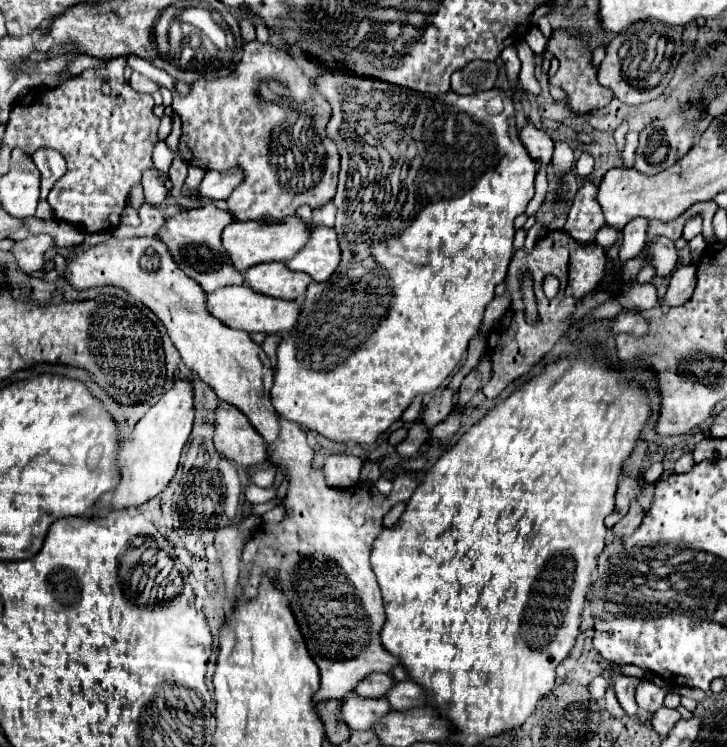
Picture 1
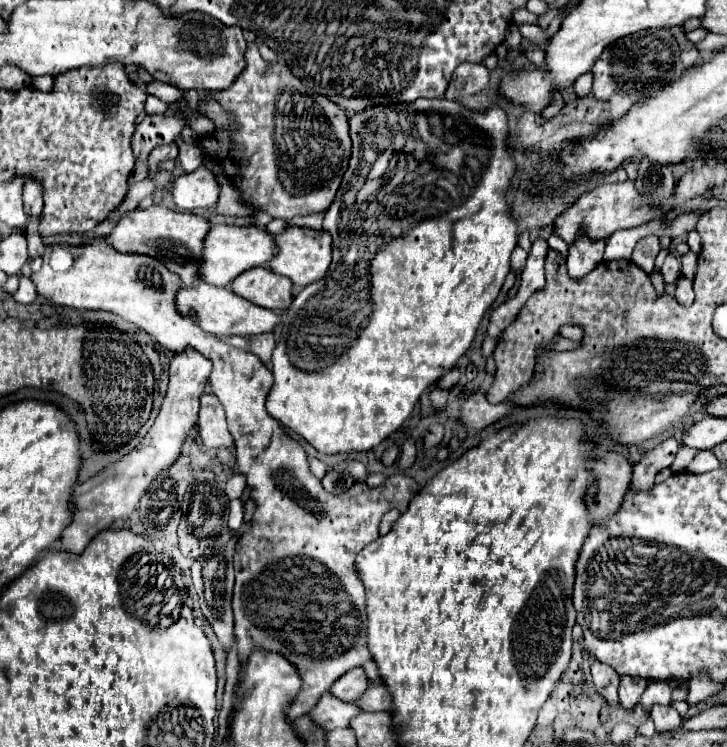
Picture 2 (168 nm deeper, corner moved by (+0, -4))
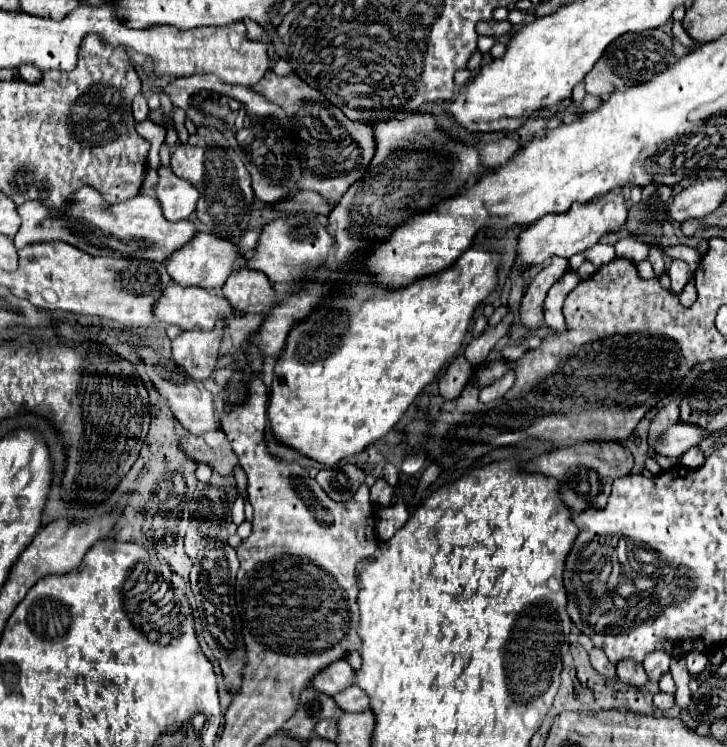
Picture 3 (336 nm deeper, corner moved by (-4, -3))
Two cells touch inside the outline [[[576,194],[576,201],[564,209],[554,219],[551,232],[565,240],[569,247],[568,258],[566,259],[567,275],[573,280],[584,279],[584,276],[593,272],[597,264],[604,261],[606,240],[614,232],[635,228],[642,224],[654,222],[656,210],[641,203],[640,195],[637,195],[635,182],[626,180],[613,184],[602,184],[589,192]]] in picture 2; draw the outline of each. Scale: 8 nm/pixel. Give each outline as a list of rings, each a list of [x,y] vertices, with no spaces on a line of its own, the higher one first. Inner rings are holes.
[[[629,179],[624,182],[602,184],[585,193],[576,194],[576,201],[554,219],[551,228],[551,232],[559,236],[559,239],[565,240],[568,247],[572,247],[580,235],[586,235],[591,241],[606,241],[618,230],[635,228],[642,224],[654,222],[656,219],[652,216],[656,216],[658,210],[641,203],[635,182]]]
[[[586,235],[577,237],[576,243],[569,247],[567,275],[573,280],[584,279],[584,276],[593,272],[597,264],[604,261],[605,247],[605,240],[591,241]]]

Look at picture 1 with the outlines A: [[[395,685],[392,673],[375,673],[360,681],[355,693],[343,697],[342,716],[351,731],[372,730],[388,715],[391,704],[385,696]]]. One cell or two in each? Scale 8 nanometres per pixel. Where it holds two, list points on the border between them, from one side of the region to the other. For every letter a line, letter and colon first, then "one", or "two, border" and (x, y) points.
A: two, border (355, 693), (366, 697), (385, 697)

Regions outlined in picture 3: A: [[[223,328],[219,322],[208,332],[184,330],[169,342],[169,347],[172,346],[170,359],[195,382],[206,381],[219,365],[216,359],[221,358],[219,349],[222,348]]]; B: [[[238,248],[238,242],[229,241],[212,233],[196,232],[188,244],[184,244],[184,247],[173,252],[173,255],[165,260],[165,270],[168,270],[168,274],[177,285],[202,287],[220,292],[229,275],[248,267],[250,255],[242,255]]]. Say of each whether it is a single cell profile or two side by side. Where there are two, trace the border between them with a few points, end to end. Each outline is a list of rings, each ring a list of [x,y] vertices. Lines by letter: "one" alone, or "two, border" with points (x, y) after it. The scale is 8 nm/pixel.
A: one
B: one

